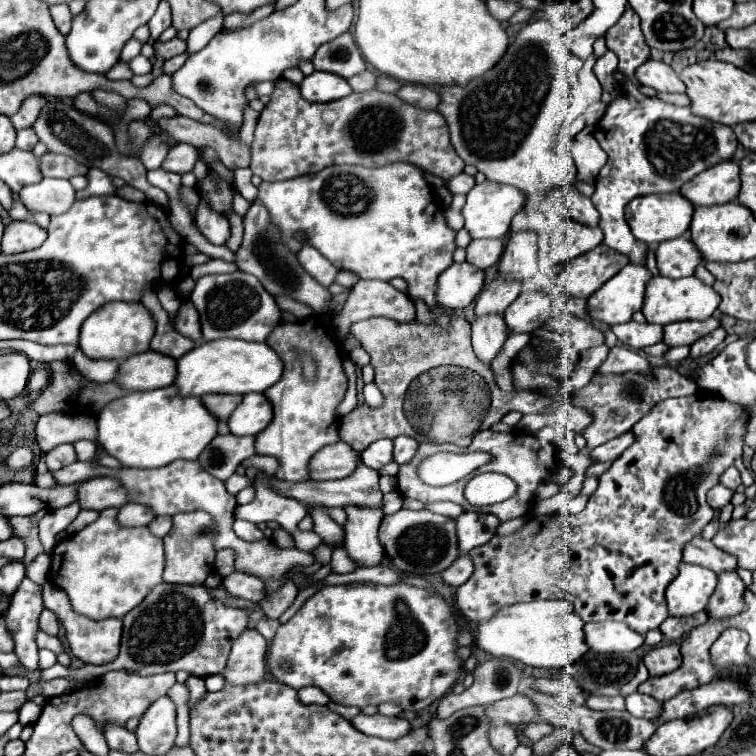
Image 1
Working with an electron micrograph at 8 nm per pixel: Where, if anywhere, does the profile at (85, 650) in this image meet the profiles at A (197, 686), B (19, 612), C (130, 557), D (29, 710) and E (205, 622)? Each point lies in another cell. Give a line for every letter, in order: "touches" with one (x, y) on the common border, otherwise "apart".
A: apart
B: touches (42, 597)
C: touches (74, 610)
D: apart
E: touches (117, 653)

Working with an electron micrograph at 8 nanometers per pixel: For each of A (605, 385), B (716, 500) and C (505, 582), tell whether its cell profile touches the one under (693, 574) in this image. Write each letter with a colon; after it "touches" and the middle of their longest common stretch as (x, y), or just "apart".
A: apart
B: apart
C: touches (667, 587)

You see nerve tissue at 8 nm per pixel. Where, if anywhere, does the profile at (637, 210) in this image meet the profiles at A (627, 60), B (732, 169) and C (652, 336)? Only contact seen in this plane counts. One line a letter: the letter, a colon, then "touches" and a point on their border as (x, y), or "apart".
A: touches (625, 215)
B: touches (686, 199)
C: apart

